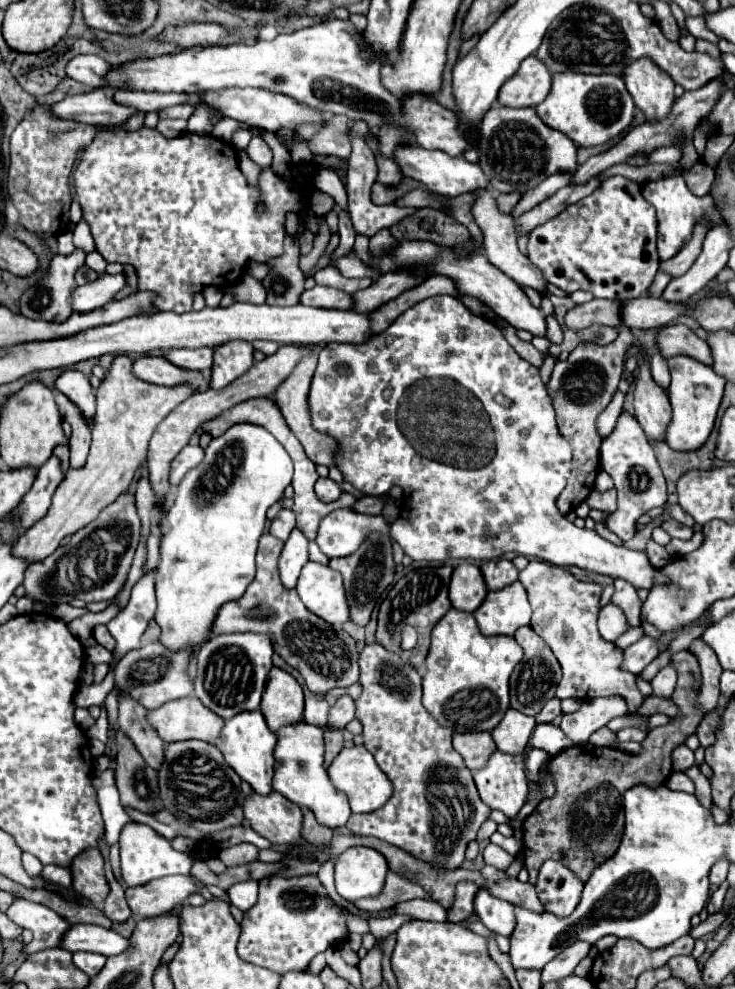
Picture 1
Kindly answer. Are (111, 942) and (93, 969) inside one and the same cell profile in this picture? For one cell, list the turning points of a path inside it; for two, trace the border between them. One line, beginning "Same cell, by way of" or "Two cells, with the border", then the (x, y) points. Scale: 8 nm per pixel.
Two cells, with the border (72, 954), (76, 953), (77, 951), (84, 951), (98, 953), (99, 955), (104, 955), (107, 958)

